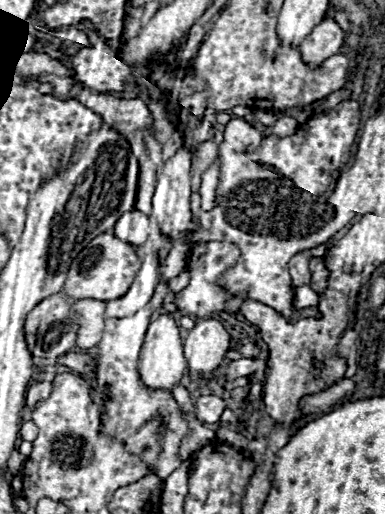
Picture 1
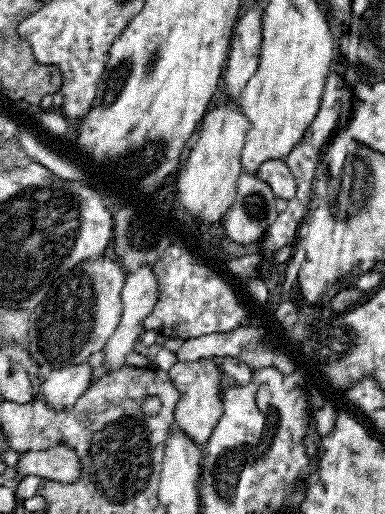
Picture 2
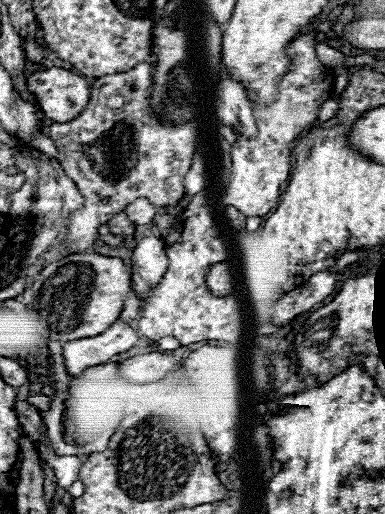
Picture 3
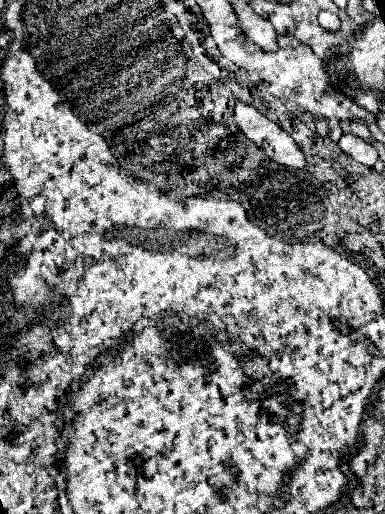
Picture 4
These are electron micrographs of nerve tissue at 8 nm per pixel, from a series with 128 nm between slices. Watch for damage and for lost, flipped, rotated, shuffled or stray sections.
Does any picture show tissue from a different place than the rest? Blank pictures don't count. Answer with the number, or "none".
4

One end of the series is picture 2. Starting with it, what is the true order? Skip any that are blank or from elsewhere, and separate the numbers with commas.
2, 3, 1

